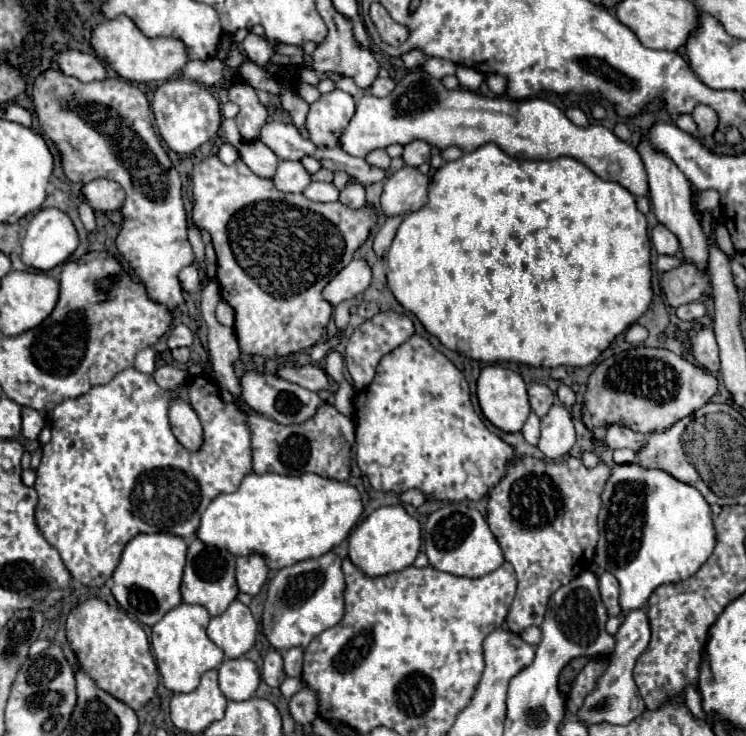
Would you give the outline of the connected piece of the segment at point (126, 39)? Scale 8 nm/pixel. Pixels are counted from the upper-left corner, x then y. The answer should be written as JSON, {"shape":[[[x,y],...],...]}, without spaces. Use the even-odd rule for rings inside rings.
{"shape":[[[124,14],[114,18],[114,20],[106,20],[106,22],[98,24],[92,32],[92,46],[94,46],[96,54],[114,72],[118,72],[128,82],[136,82],[136,84],[140,84],[140,82],[164,82],[164,80],[176,76],[184,68],[184,64],[188,62],[186,48],[180,40],[168,38],[168,36],[150,40]]]}

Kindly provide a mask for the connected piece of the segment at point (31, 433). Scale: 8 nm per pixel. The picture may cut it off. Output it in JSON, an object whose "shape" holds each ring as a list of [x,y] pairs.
{"shape":[[[24,406],[22,408],[22,434],[28,440],[36,440],[42,428],[44,428],[44,416],[38,410]]]}

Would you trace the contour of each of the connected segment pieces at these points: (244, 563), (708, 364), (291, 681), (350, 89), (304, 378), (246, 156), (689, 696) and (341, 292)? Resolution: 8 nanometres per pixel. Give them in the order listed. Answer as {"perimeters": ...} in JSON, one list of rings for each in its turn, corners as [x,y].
{"perimeters":[[[[260,554],[236,558],[236,580],[240,592],[256,596],[268,580],[268,566]]],[[[692,328],[690,330],[690,354],[696,358],[696,362],[708,370],[718,372],[720,360],[718,360],[718,344],[712,328]]],[[[286,678],[286,680],[282,682],[282,686],[280,686],[280,690],[282,690],[282,694],[284,694],[286,700],[290,700],[300,688],[304,688],[302,678]]],[[[340,74],[340,76],[338,76],[336,86],[338,86],[340,90],[344,90],[344,92],[352,94],[352,96],[360,96],[360,88],[354,84],[354,80],[352,80],[352,78],[348,78],[348,76],[344,76],[344,74]]],[[[282,366],[278,370],[278,376],[288,380],[288,382],[294,382],[302,388],[308,388],[312,392],[320,392],[320,390],[328,390],[330,388],[330,382],[328,382],[328,376],[322,368],[318,366],[300,366],[300,368],[290,368],[290,366]]],[[[252,140],[252,142],[244,142],[240,148],[240,158],[244,160],[244,164],[262,178],[274,178],[274,172],[278,168],[278,158],[276,154],[262,144],[260,140]]],[[[688,686],[686,688],[686,708],[692,712],[692,716],[696,718],[706,718],[706,712],[702,710],[702,698],[700,694],[694,690],[694,686]]],[[[354,258],[342,272],[338,272],[330,280],[330,284],[324,288],[322,296],[332,306],[338,306],[340,302],[350,300],[350,298],[362,294],[370,286],[370,280],[372,280],[370,266],[364,260]]]]}

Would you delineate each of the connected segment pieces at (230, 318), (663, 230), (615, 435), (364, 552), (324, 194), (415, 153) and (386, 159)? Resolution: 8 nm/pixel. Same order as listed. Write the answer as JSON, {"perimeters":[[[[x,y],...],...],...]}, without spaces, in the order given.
{"perimeters":[[[[220,300],[216,306],[216,320],[224,326],[234,326],[234,310],[224,300]]],[[[658,224],[652,230],[652,244],[654,244],[658,254],[666,254],[666,256],[674,256],[680,250],[678,238],[666,226],[662,226],[662,224]]],[[[614,424],[614,426],[608,428],[604,444],[606,444],[608,448],[612,448],[612,450],[614,450],[614,448],[630,448],[630,450],[638,452],[638,450],[642,448],[644,440],[646,440],[644,434],[638,434],[638,432],[630,430],[630,428],[624,428],[624,426]]],[[[380,506],[354,528],[348,542],[348,556],[354,564],[358,564],[368,576],[384,576],[404,570],[416,560],[422,546],[420,522],[410,516],[402,506]]],[[[310,182],[304,190],[304,196],[314,202],[336,202],[338,188],[332,182]]],[[[414,140],[412,144],[406,144],[404,146],[404,162],[408,166],[420,166],[424,162],[430,160],[430,152],[432,152],[432,146],[428,142],[422,142],[422,140]]],[[[372,150],[368,156],[366,156],[366,162],[371,166],[388,170],[390,167],[391,159],[386,150]]]]}

